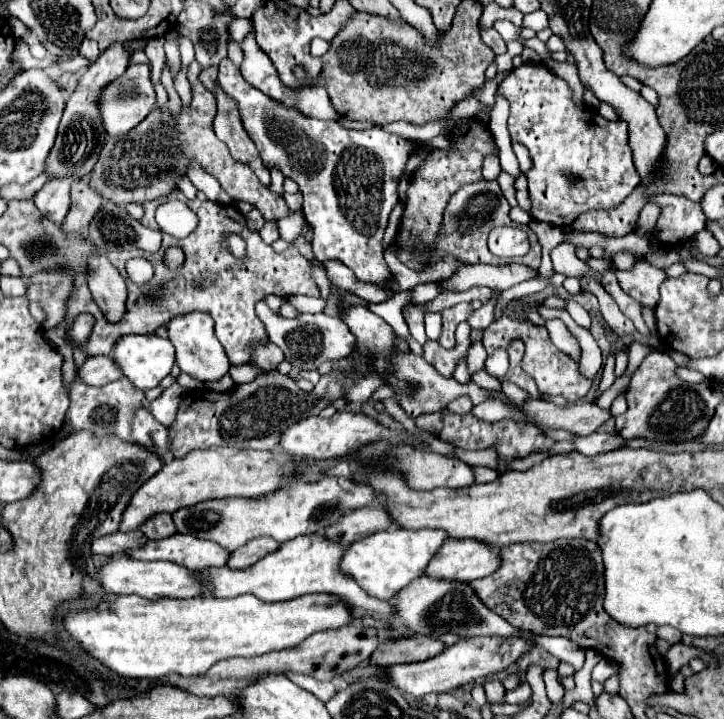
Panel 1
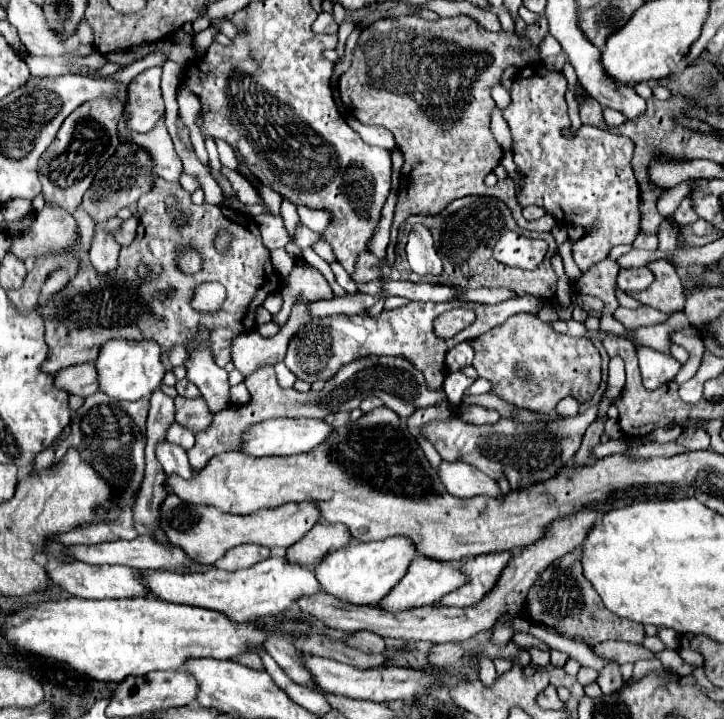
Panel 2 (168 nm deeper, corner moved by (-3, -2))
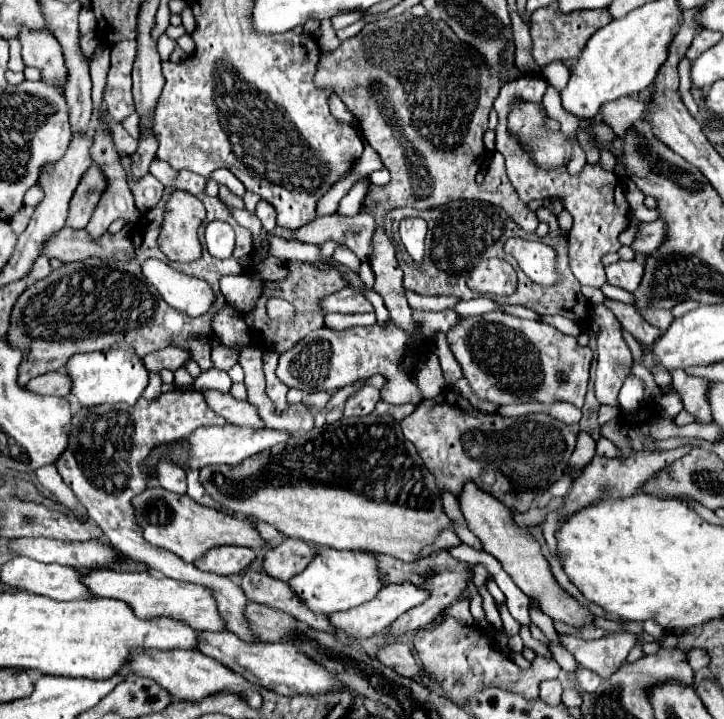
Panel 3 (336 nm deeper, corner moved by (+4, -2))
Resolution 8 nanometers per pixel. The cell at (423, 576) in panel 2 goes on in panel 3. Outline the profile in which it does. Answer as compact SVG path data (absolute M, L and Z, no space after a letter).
M415 583L385 585L373 601L367 601L367 603L363 603L359 607L353 607L353 609L329 615L329 621L335 627L335 631L345 631L345 633L355 635L355 637L371 637L371 635L387 629L399 615L403 615L409 609L421 605L427 599L427 595L429 595L429 591L423 589L423 587L419 587L419 585L415 585Z

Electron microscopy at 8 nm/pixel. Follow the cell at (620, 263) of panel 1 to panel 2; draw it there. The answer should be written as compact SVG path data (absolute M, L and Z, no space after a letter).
M654 261L647 267L654 273L654 283L644 291L628 291L628 295L664 313L674 313L684 309L686 297L676 269L666 261Z

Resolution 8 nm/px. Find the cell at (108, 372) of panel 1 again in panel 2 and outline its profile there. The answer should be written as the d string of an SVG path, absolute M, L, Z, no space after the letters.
M74 365L58 371L54 375L54 385L68 395L88 397L98 391L98 375L94 375L94 365Z

